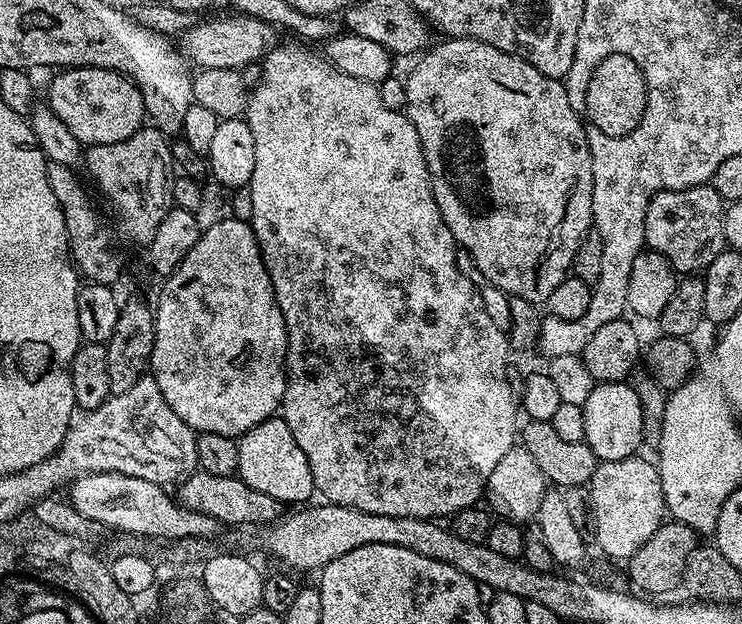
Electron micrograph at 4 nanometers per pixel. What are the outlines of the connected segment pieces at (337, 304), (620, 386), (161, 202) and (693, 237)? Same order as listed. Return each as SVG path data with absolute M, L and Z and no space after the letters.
M280 42L280 43L277 43L277 44L276 44L276 45L275 45L275 46L273 46L273 47L271 47L271 48L270 48L270 49L269 49L269 51L268 51L268 52L267 52L267 55L266 55L266 56L264 56L264 58L263 58L263 60L262 60L262 67L261 67L261 69L260 69L260 80L259 80L259 82L257 82L257 84L256 84L256 86L255 86L255 88L253 88L253 89L251 89L251 92L250 92L250 95L249 95L249 97L248 97L248 111L247 111L247 113L246 113L246 119L247 119L247 121L248 121L248 125L249 125L249 126L250 126L250 134L254 134L254 174L253 174L253 175L252 175L252 177L251 177L251 178L250 178L250 182L249 182L249 183L248 183L248 186L247 186L247 190L248 190L248 192L249 192L249 194L250 194L250 201L251 201L251 205L252 205L252 207L253 207L253 216L252 216L252 218L251 218L251 221L250 221L250 232L251 232L251 235L253 235L253 236L255 236L255 238L256 238L256 246L257 246L257 249L258 249L258 251L259 251L259 252L260 252L260 253L261 253L261 254L262 254L262 258L263 258L263 259L264 259L264 271L265 271L265 273L266 273L266 274L267 274L267 276L268 276L268 277L269 277L269 278L270 278L270 282L271 282L271 283L272 283L272 299L273 299L273 300L276 300L276 301L277 301L277 302L278 302L278 310L279 310L279 311L280 311L280 318L281 318L281 321L282 321L282 322L283 322L283 323L284 323L284 325L285 325L285 326L286 326L286 338L287 338L287 339L288 339L288 359L287 359L287 361L286 361L286 375L287 375L287 378L288 378L288 385L287 385L287 386L286 386L286 390L285 390L285 391L284 391L284 395L283 395L283 397L282 397L282 418L283 418L283 419L284 419L284 421L285 421L285 422L286 422L286 426L290 426L290 434L294 434L294 442L298 442L298 447L300 447L300 448L301 448L301 449L302 449L302 454L306 454L306 462L310 462L310 474L311 474L311 475L312 475L312 486L313 486L313 489L315 489L315 491L316 491L316 492L317 492L317 493L319 493L319 495L320 495L320 492L321 492L321 494L322 494L322 495L324 495L324 496L321 496L321 497L323 497L323 499L324 499L324 500L325 500L325 501L327 501L327 503L330 503L330 504L337 504L337 505L338 505L338 506L346 506L346 507L347 507L347 508L357 508L357 509L358 509L358 510L362 510L362 511L363 511L363 512L369 512L369 513L370 513L370 514L386 514L386 515L387 515L387 516L409 516L409 517L410 517L410 518L418 518L418 519L419 519L419 520L436 520L436 519L437 519L437 518L444 518L444 517L440 517L440 516L446 516L446 518L452 518L452 517L454 517L454 515L456 515L456 512L458 512L458 511L462 511L462 509L464 509L464 508L470 508L470 507L473 507L473 505L475 505L475 504L476 504L476 503L477 503L477 501L479 501L479 500L476 500L476 499L478 499L478 498L479 498L479 496L480 496L480 499L481 499L481 497L483 497L483 496L484 496L484 495L485 495L485 492L486 492L486 489L487 489L487 486L488 486L488 479L489 479L489 478L490 478L490 474L491 474L491 472L492 472L492 471L494 471L494 466L498 466L498 461L500 461L500 460L501 460L501 458L502 458L502 454L506 454L506 450L510 450L510 449L511 449L511 448L512 448L512 445L513 445L513 444L515 444L515 443L517 443L517 440L518 440L518 424L517 424L517 428L516 428L516 412L517 412L517 416L518 416L518 400L517 400L517 397L516 397L516 396L515 396L515 395L513 395L513 394L512 394L512 392L511 392L511 390L510 390L510 387L509 387L509 386L508 386L508 385L507 385L507 382L506 382L506 368L507 368L507 366L508 366L508 364L509 364L509 363L510 363L510 357L508 357L508 352L509 352L509 353L510 353L510 345L509 345L509 342L508 342L508 338L507 338L507 335L506 335L506 332L505 332L505 329L504 329L504 328L503 328L503 327L501 327L501 325L500 325L500 328L499 328L499 326L498 326L498 325L496 325L496 324L495 324L495 322L494 322L494 321L492 321L492 316L491 316L491 314L490 314L490 313L488 313L488 312L487 312L487 310L486 310L486 309L484 309L484 304L483 304L483 302L482 302L482 301L480 301L480 296L479 296L479 294L478 294L478 293L476 293L476 287L477 287L477 285L476 285L476 284L475 284L475 283L474 283L474 282L473 282L473 280L471 280L471 279L470 279L470 278L466 278L466 277L465 277L465 276L464 276L464 275L463 275L463 274L462 274L462 270L458 270L458 258L457 258L457 257L456 257L456 249L457 249L457 247L458 247L458 245L457 245L457 242L456 242L456 239L454 239L454 237L453 237L453 236L452 236L452 235L451 235L451 234L450 234L450 230L449 230L449 229L448 229L448 227L447 227L447 226L446 226L446 222L445 222L445 221L444 221L444 219L443 219L443 218L442 218L442 214L441 214L441 213L440 213L440 211L439 211L439 210L438 210L438 202L434 202L434 194L433 194L433 193L432 193L432 183L431 183L431 182L430 182L430 174L429 174L429 173L428 173L428 167L427 167L427 166L426 166L426 158L425 158L425 157L424 157L424 155L423 155L423 154L422 154L422 142L421 142L421 141L420 141L420 139L419 139L419 138L418 138L418 130L417 130L417 129L416 129L416 128L415 128L415 126L413 126L413 124L412 124L412 123L411 123L411 122L409 122L409 120L408 120L408 117L407 117L407 115L405 115L405 113L404 113L404 112L399 112L399 111L398 111L398 110L390 110L390 106L382 106L382 98L381 98L381 97L380 97L380 90L379 90L379 87L377 87L377 85L374 85L374 84L371 84L371 83L370 83L370 82L362 82L362 78L350 78L350 74L342 74L342 70L338 70L338 69L337 69L337 68L335 68L335 66L333 66L333 64L331 64L331 62L329 62L329 60L328 60L328 59L327 59L327 57L326 57L326 56L325 56L325 55L324 55L324 54L321 54L321 53L320 53L320 52L319 52L319 51L318 51L318 53L316 53L316 52L311 52L311 50L310 50L310 49L308 49L308 48L311 48L311 47L308 47L308 46L305 46L305 45L304 45L304 44L303 44L303 43L300 43L300 42L292 42L292 43L296 43L296 44L281 44L281 42Z
M600 382L590 390L590 398L582 405L584 412L584 433L582 439L594 450L597 461L625 460L627 456L635 456L644 444L644 415L642 406L638 403L638 394L634 394L631 383L628 382Z
M141 126L136 133L122 142L109 144L90 144L82 156L83 167L88 167L94 183L100 187L100 192L112 203L116 216L120 219L120 228L140 246L146 246L154 238L154 230L158 230L158 222L167 214L172 199L172 182L174 172L168 169L168 160L172 152L168 149L169 137L165 136L155 126Z
M711 183L699 184L693 188L683 188L673 192L657 192L646 206L644 218L644 242L651 251L666 257L680 274L700 274L726 250L722 218L726 202L714 191Z

